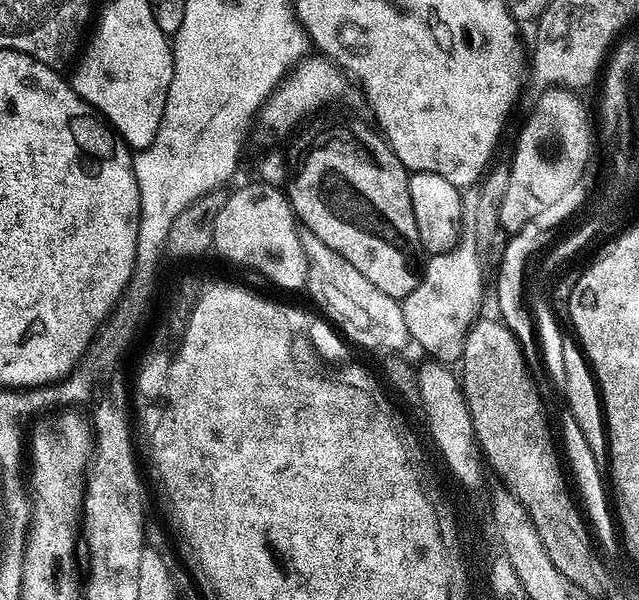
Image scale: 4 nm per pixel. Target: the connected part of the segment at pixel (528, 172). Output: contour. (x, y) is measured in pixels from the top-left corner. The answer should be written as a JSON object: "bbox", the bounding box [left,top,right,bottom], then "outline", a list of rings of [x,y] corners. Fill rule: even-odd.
{"bbox":[498,89,594,232],"outline":[[[568,89],[543,90],[538,95],[538,104],[530,115],[530,120],[522,127],[518,135],[518,144],[514,147],[514,159],[510,163],[508,177],[508,193],[504,193],[504,201],[498,210],[498,226],[503,232],[520,232],[525,227],[530,215],[538,215],[546,203],[554,203],[574,179],[578,179],[578,171],[583,171],[592,158],[590,150],[594,147],[594,139],[590,136],[590,119],[586,116],[586,107]],[[542,135],[558,135],[558,163],[546,163],[539,154],[539,141]]]}

